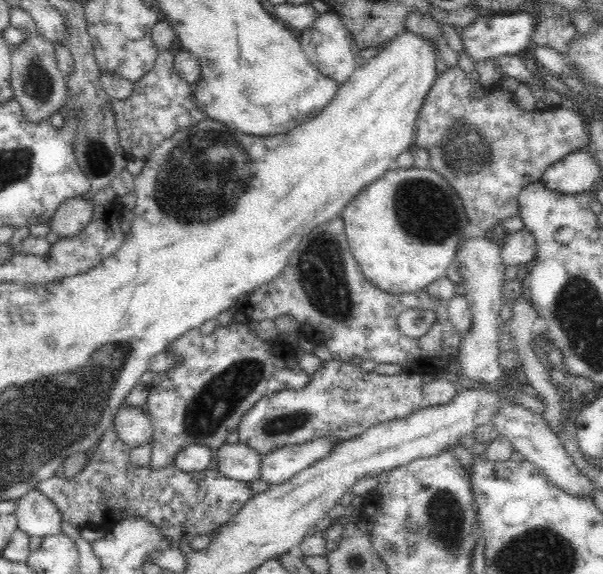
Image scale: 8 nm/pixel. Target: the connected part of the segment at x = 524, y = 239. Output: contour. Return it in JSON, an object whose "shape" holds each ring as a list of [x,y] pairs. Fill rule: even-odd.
{"shape":[[[527,230],[507,234],[507,241],[500,249],[500,257],[506,267],[520,266],[536,257],[536,238]]]}

